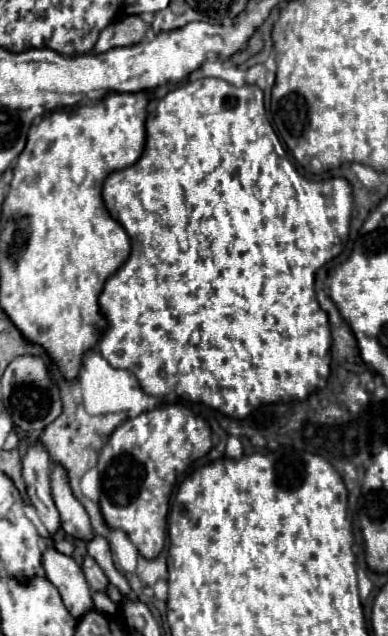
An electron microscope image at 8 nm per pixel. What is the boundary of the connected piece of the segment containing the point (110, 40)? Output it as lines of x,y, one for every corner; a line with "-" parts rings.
125,16
123,20
109,24
99,34
99,40
91,52
103,54
117,46
131,46
131,44
139,42
141,38
145,38
147,30
149,30
149,24
145,24
139,16

